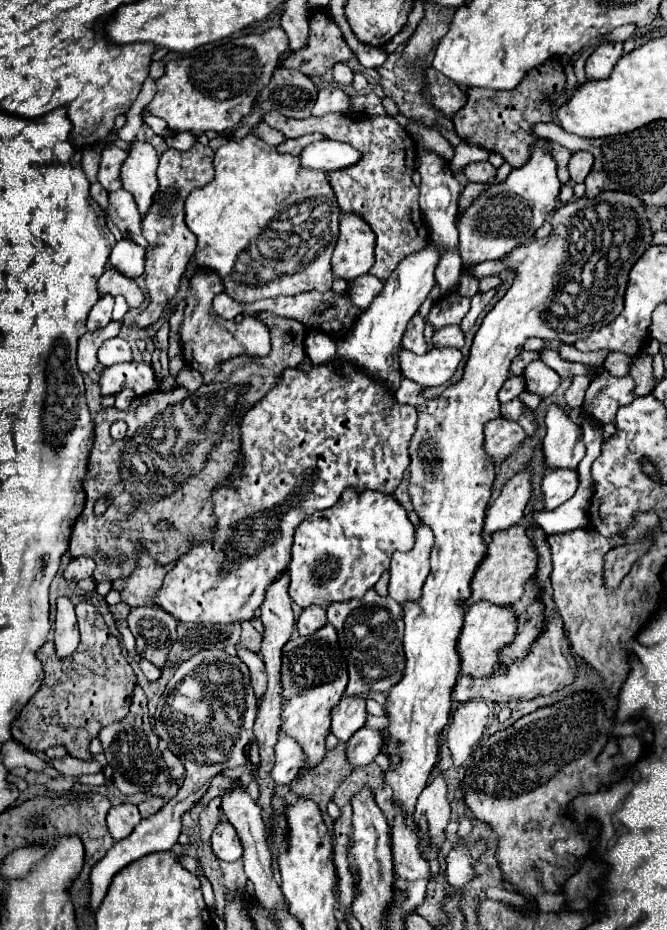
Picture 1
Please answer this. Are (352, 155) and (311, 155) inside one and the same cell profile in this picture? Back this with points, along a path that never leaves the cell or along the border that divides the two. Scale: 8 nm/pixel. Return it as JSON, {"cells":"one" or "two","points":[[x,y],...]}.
{"cells":"one","points":[[332,155]]}

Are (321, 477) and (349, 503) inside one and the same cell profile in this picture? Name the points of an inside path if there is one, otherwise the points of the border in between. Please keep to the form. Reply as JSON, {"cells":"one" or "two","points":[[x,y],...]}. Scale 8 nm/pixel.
{"cells":"two","points":[[296,528],[304,521],[306,516],[320,513],[334,506],[349,487],[354,487],[359,489],[359,491],[372,489],[384,494],[393,495]]}

